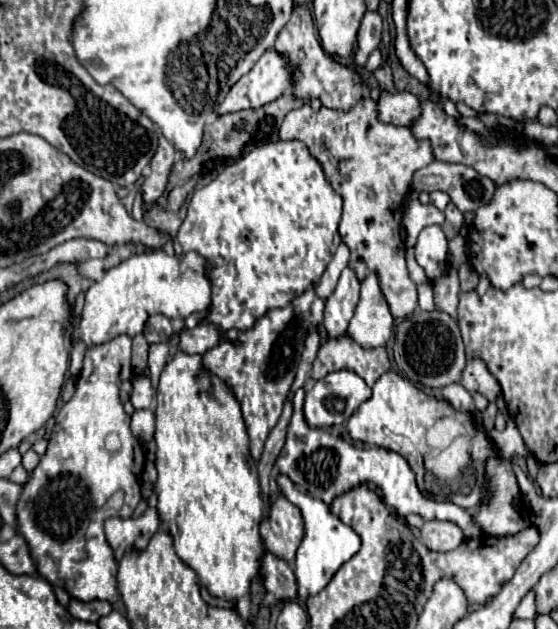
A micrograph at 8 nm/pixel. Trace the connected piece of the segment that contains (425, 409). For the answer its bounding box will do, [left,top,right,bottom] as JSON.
[346,372,456,488]

